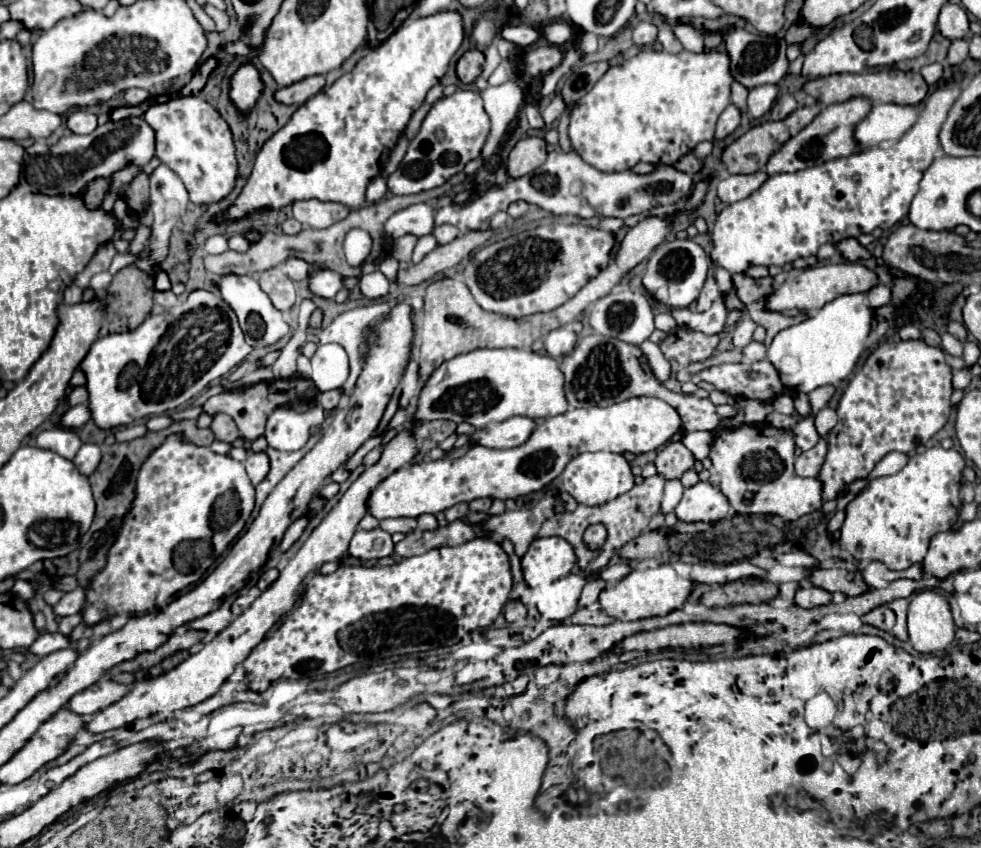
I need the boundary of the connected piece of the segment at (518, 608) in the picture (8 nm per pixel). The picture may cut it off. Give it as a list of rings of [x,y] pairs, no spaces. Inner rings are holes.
[[[508,602],[504,606],[504,618],[506,618],[506,622],[514,622],[514,620],[524,618],[524,616],[526,616],[526,608],[524,608],[522,602]]]

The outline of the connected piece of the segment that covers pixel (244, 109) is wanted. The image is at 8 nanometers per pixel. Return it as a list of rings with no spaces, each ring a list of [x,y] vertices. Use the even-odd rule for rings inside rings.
[[[256,62],[240,64],[240,68],[230,76],[230,100],[242,114],[252,112],[254,104],[262,96],[262,90],[264,84]]]

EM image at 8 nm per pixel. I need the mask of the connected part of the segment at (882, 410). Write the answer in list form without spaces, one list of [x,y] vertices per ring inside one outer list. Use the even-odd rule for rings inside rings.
[[[902,340],[880,344],[864,362],[860,372],[850,380],[838,404],[838,424],[828,434],[828,456],[818,472],[822,482],[824,502],[834,500],[842,488],[854,480],[864,480],[872,468],[892,450],[912,452],[920,444],[926,444],[948,420],[952,396],[952,368],[946,364],[944,354],[938,348],[924,344],[922,340]]]

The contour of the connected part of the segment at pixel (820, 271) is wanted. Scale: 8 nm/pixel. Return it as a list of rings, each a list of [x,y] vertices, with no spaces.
[[[842,262],[842,264],[826,264],[826,266],[812,266],[812,268],[792,270],[787,273],[787,278],[782,286],[774,285],[774,294],[768,296],[768,308],[774,312],[784,312],[798,308],[802,312],[810,310],[820,310],[828,300],[836,300],[836,296],[842,294],[852,294],[860,292],[866,294],[870,288],[878,286],[880,280],[876,272],[862,264],[852,264],[852,262]]]

